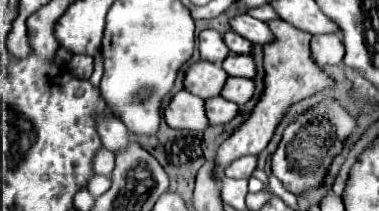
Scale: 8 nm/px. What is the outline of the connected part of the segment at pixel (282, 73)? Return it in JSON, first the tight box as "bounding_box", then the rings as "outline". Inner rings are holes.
{"bounding_box":[213,20,331,184],"outline":[[[273,20],[273,22],[269,22],[269,28],[275,34],[275,42],[271,42],[271,46],[263,46],[265,48],[265,72],[267,72],[267,76],[265,76],[265,94],[263,94],[261,102],[257,104],[257,108],[253,110],[249,122],[243,122],[229,136],[229,142],[223,142],[221,150],[217,150],[215,172],[213,172],[213,178],[215,178],[217,184],[221,184],[223,170],[225,170],[225,166],[229,166],[229,162],[233,162],[233,160],[237,160],[241,156],[257,156],[269,144],[275,126],[279,124],[285,110],[293,102],[309,98],[317,90],[331,84],[331,78],[311,60],[311,54],[309,54],[311,34],[309,32],[295,28],[285,20]]]}

